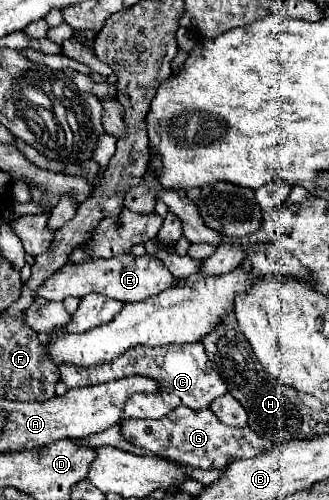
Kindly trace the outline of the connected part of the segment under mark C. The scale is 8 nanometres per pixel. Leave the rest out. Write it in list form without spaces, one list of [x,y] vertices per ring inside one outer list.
[[[201,341],[187,343],[187,345],[165,345],[165,347],[133,347],[133,351],[127,351],[125,355],[119,355],[117,359],[113,359],[113,363],[103,363],[101,367],[65,367],[65,363],[61,363],[59,371],[61,371],[61,381],[69,389],[123,379],[129,375],[143,375],[143,377],[155,379],[159,383],[157,393],[153,395],[137,393],[125,401],[123,413],[129,419],[143,419],[143,417],[161,419],[179,405],[185,405],[191,409],[207,409],[213,399],[227,393],[225,383],[211,369],[211,363],[205,355]]]

